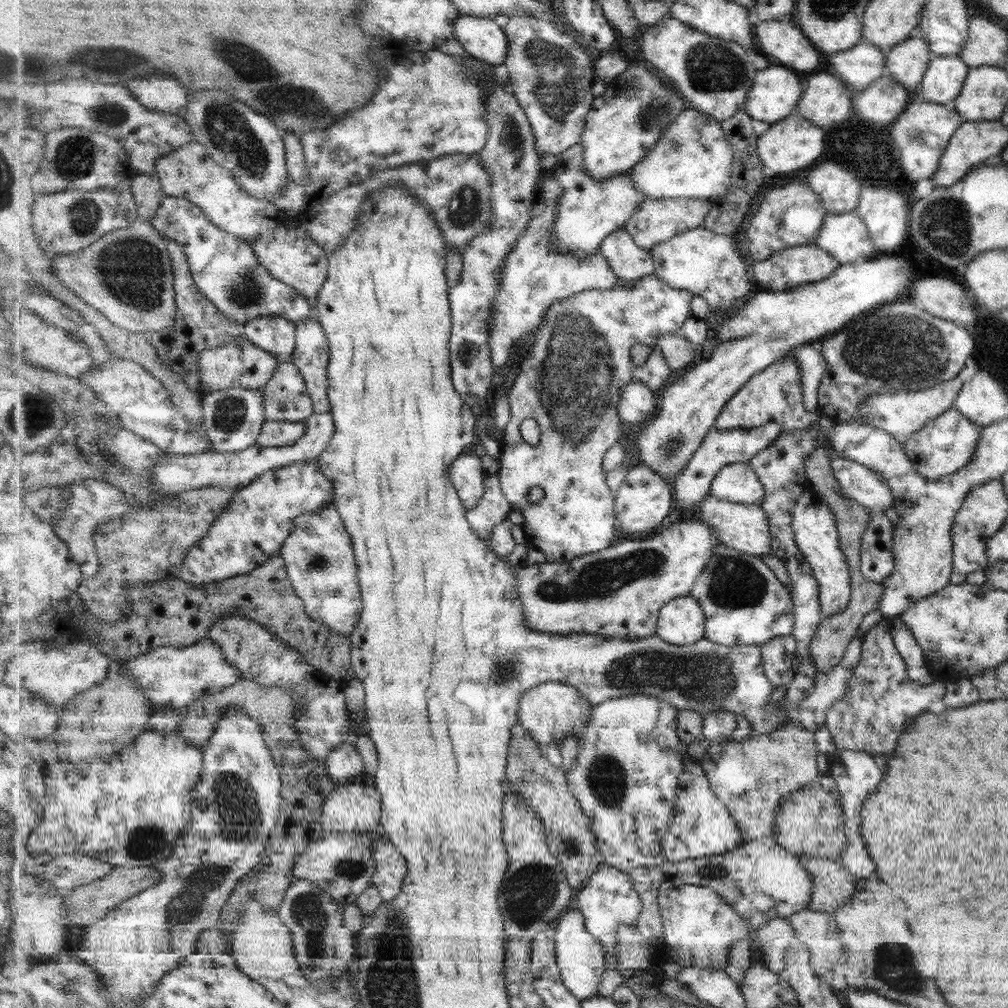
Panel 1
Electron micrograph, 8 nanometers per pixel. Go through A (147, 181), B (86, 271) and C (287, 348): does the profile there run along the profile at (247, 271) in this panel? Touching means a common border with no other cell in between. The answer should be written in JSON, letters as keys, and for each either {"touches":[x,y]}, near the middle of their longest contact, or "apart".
{"A":{"touches":[157,209]},"B":{"touches":[159,231]},"C":{"touches":[273,315]}}

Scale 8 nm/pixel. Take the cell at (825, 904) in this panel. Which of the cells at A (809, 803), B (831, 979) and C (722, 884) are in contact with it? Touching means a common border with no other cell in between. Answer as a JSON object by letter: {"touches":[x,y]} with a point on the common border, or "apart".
{"A":{"touches":[819,856]},"B":{"touches":[818,910]},"C":{"touches":[808,877]}}

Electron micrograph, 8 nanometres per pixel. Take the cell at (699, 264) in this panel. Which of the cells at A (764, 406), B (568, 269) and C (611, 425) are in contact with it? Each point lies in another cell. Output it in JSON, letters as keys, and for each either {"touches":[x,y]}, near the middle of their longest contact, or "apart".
{"A":"apart","B":"apart","C":{"touches":[672,286]}}

